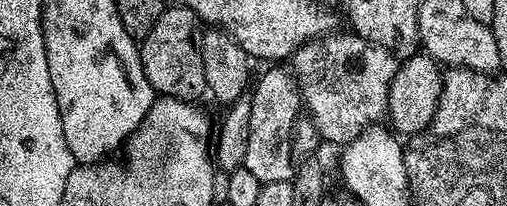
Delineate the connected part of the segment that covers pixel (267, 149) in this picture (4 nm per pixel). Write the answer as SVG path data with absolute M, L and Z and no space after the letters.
M283 66L268 68L271 68L268 72L263 72L260 76L258 73L249 92L249 138L243 159L243 167L248 168L263 184L294 181L297 159L295 160L295 132L291 127L296 124L297 116L302 117L305 112L303 96L294 75Z

